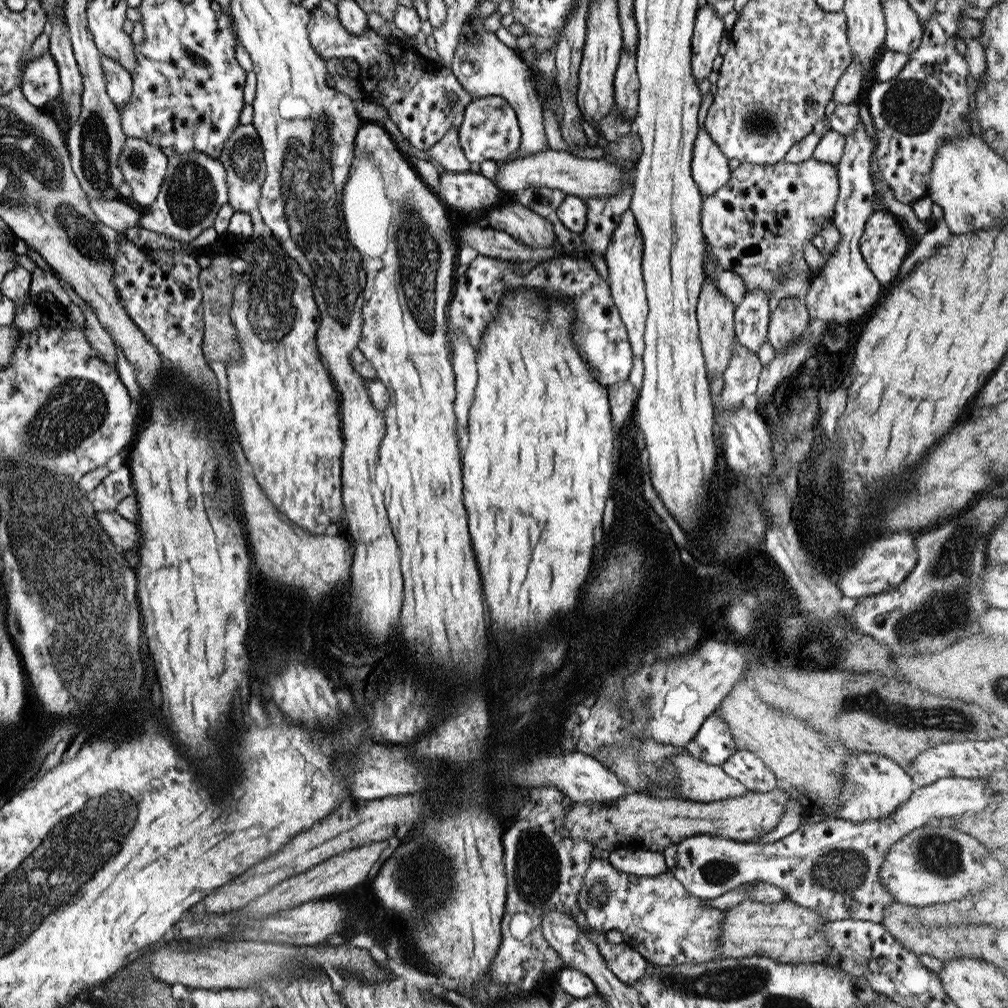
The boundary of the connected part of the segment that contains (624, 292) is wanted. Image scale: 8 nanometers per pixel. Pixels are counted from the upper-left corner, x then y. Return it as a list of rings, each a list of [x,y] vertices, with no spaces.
[[[628,209],[620,217],[619,226],[615,228],[611,236],[610,244],[605,252],[605,261],[608,267],[607,281],[610,287],[613,301],[617,311],[620,313],[621,321],[628,333],[628,342],[634,357],[642,357],[645,349],[644,333],[645,322],[649,306],[645,293],[645,282],[642,274],[643,236],[636,224],[633,212]]]

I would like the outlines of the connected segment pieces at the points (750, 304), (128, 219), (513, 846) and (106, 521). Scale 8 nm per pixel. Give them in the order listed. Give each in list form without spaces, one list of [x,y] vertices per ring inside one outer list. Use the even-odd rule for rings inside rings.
[[[759,288],[746,292],[742,302],[735,308],[735,338],[752,353],[758,353],[767,342],[770,315],[767,292]]]
[[[90,198],[93,213],[106,225],[123,235],[127,228],[140,226],[142,214],[121,198]]]
[[[556,787],[536,788],[535,796],[535,803],[527,808],[522,821],[514,819],[514,824],[506,829],[502,836],[507,895],[501,922],[501,943],[488,971],[488,980],[494,980],[506,990],[520,991],[521,982],[526,975],[522,960],[542,958],[542,970],[540,970],[542,978],[552,977],[565,966],[561,956],[543,937],[541,929],[544,915],[554,909],[574,917],[581,932],[596,943],[608,970],[611,970],[620,981],[626,985],[638,985],[639,979],[646,974],[645,970],[649,962],[626,943],[611,943],[605,933],[592,930],[578,905],[578,893],[594,858],[590,842],[584,839],[574,840],[564,834],[563,824],[573,801],[564,791]]]
[[[111,510],[110,512],[97,512],[97,519],[106,531],[106,534],[112,538],[114,544],[122,546],[124,550],[140,548],[142,536],[137,524],[126,520],[115,510]]]

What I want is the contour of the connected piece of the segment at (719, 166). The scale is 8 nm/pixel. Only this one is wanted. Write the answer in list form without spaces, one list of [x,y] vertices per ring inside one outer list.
[[[704,127],[695,138],[692,155],[692,178],[705,199],[730,180],[729,158],[708,136]]]

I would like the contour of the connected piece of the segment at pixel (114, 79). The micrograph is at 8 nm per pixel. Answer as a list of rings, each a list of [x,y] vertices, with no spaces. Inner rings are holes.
[[[101,54],[101,65],[108,96],[120,112],[130,100],[133,91],[133,75],[115,60],[103,56],[103,54]]]

